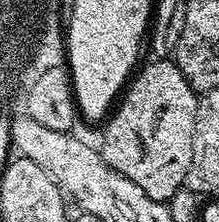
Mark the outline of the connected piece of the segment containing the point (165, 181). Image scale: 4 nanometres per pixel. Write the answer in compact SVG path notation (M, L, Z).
M152 58L150 62L144 67L142 64L134 72L129 86L122 92L117 106L110 112L106 120L107 128L103 131L101 152L104 161L113 170L133 181L133 184L143 189L153 201L167 203L173 193L177 193L180 187L186 184L189 165L193 161L193 129L197 121L199 95L191 88L189 81L185 81L185 73L181 73L174 58Z

